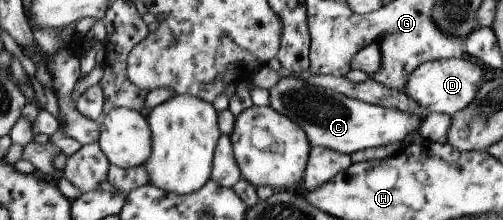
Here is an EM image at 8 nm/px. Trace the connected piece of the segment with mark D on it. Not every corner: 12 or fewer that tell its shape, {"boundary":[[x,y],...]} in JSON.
{"boundary":[[434,60],[411,72],[404,93],[453,116],[484,83],[479,64]]}

